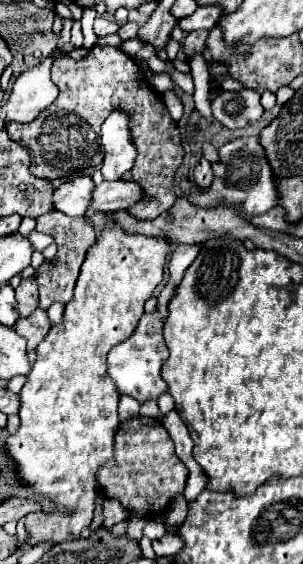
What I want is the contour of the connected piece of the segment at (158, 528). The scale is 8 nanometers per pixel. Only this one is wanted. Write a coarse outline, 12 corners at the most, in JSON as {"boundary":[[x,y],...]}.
{"boundary":[[148,522],[144,536],[150,540],[166,534],[166,524]]}

